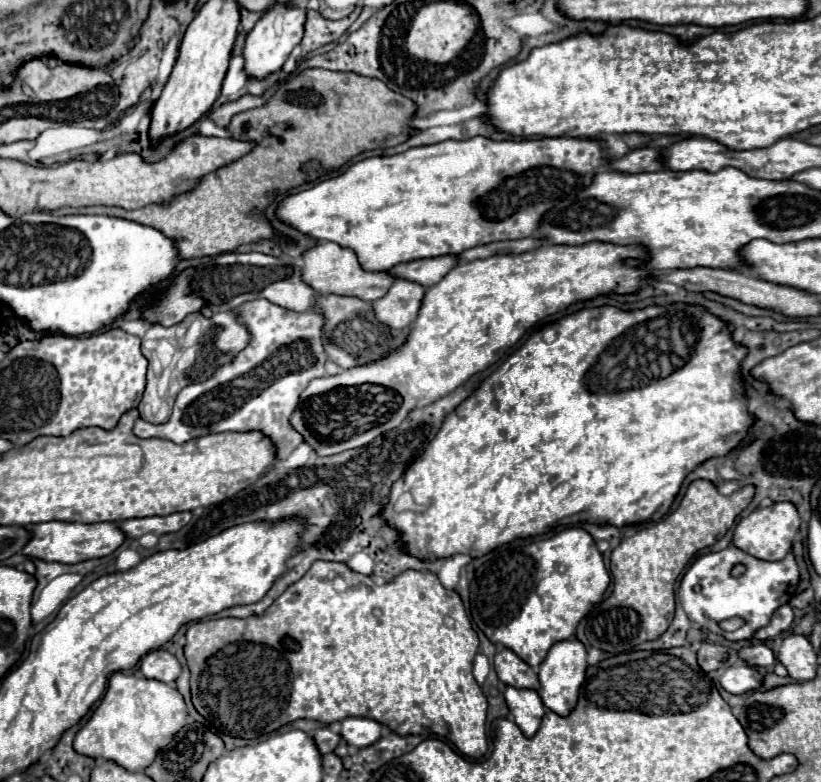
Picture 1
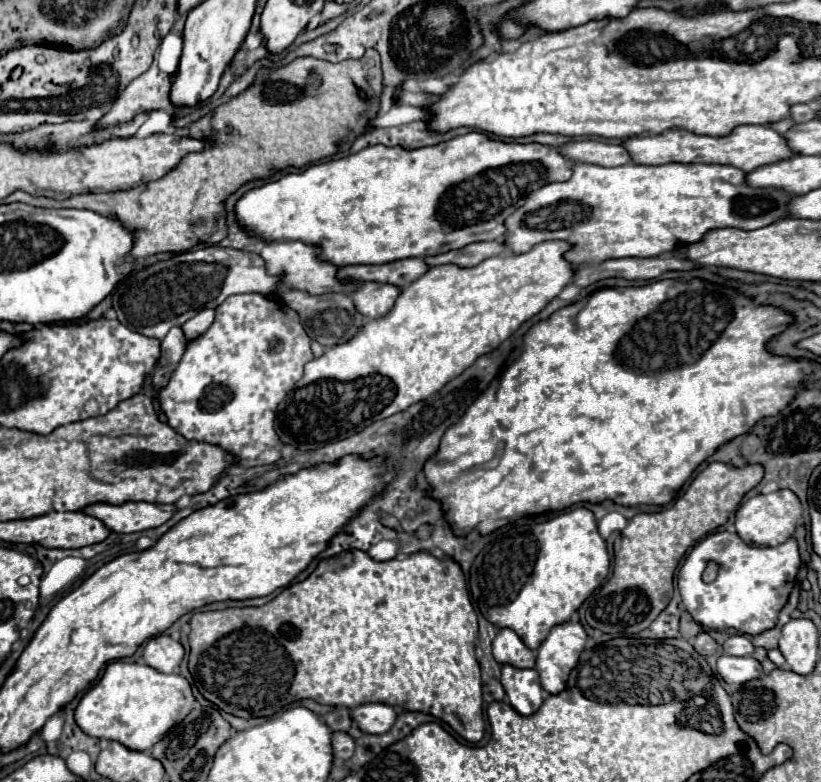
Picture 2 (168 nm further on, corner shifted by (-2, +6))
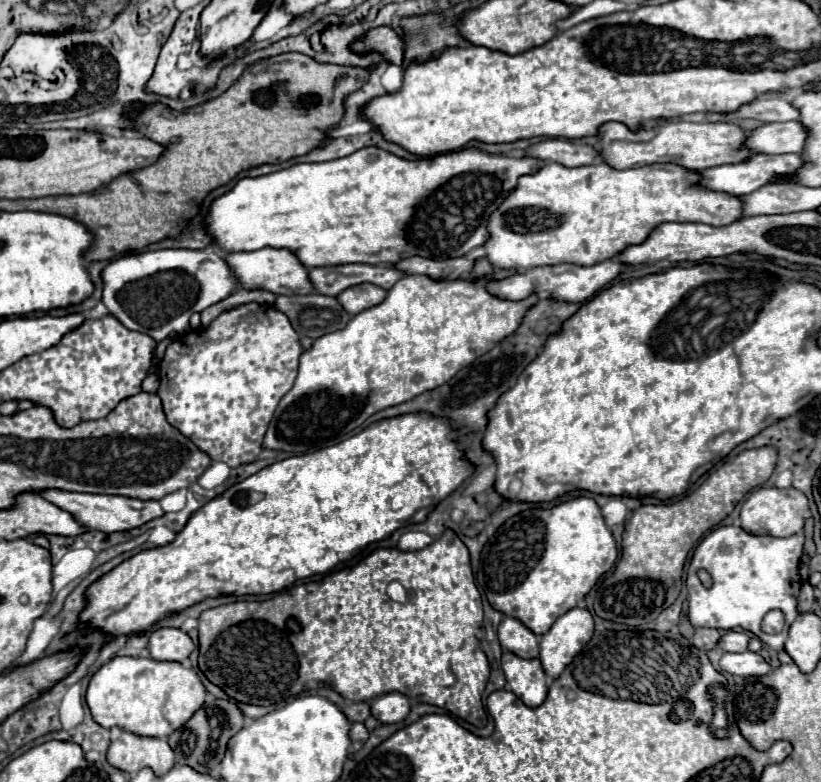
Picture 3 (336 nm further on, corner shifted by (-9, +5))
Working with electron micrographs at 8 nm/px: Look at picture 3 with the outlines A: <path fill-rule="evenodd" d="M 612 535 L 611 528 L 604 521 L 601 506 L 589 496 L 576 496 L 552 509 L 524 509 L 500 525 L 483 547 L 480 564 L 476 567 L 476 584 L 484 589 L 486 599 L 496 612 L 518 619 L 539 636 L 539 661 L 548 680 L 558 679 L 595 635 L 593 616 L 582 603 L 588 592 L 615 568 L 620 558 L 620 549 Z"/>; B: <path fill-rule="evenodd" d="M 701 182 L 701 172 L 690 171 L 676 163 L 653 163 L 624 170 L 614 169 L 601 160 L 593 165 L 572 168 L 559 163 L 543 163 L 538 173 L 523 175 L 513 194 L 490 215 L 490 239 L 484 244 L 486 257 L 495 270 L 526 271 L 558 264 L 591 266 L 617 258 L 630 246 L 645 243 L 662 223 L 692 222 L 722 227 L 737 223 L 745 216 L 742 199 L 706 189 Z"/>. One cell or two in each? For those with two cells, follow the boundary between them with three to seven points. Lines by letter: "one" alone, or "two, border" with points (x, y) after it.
A: two, border (581, 605), (576, 605), (567, 610), (539, 636)
B: one

